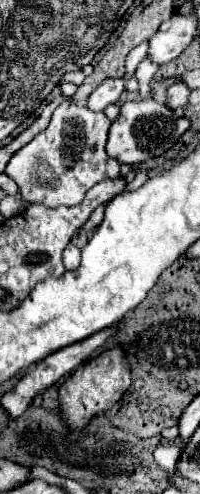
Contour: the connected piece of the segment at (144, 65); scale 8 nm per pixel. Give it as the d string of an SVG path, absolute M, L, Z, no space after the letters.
M144 57L144 59L140 61L140 65L136 67L134 77L136 77L136 81L140 83L140 95L142 99L153 98L149 85L156 71L158 71L158 65L156 65L154 61L150 61L148 57Z

